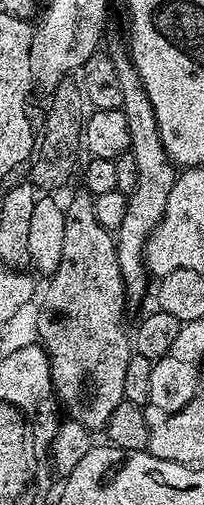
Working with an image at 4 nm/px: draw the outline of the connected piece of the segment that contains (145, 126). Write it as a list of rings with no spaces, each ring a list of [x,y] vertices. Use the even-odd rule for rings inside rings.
[[[113,35],[107,44],[111,61],[115,61],[115,73],[119,73],[119,86],[123,92],[121,110],[127,117],[127,130],[131,133],[129,151],[135,157],[135,165],[139,168],[139,177],[135,181],[135,189],[126,201],[126,213],[122,225],[115,231],[117,240],[117,260],[123,273],[126,300],[141,299],[149,287],[151,276],[145,266],[145,246],[150,233],[159,225],[167,209],[167,197],[171,197],[171,185],[175,185],[179,171],[173,159],[163,145],[163,137],[159,137],[159,121],[155,121],[155,109],[151,109],[151,97],[147,97],[147,89],[143,89],[143,81],[133,59],[129,55],[126,40]]]

